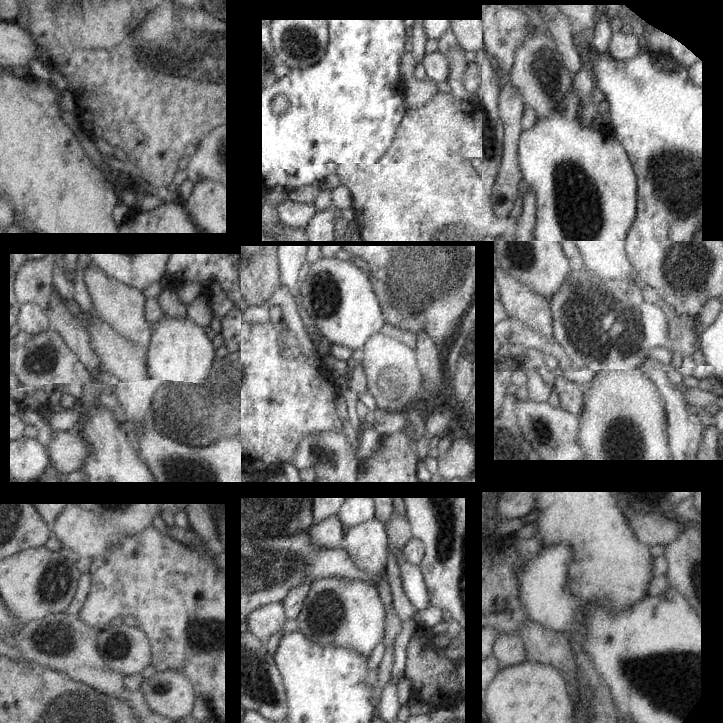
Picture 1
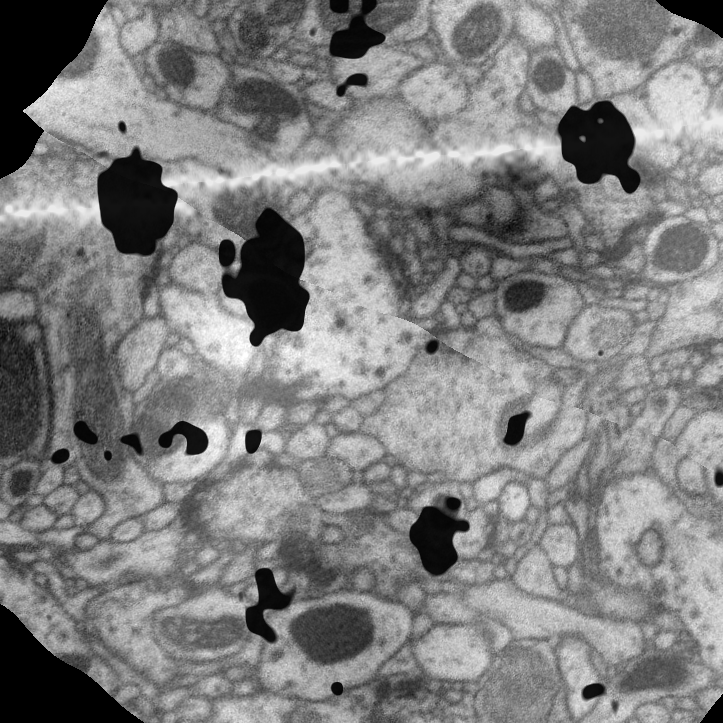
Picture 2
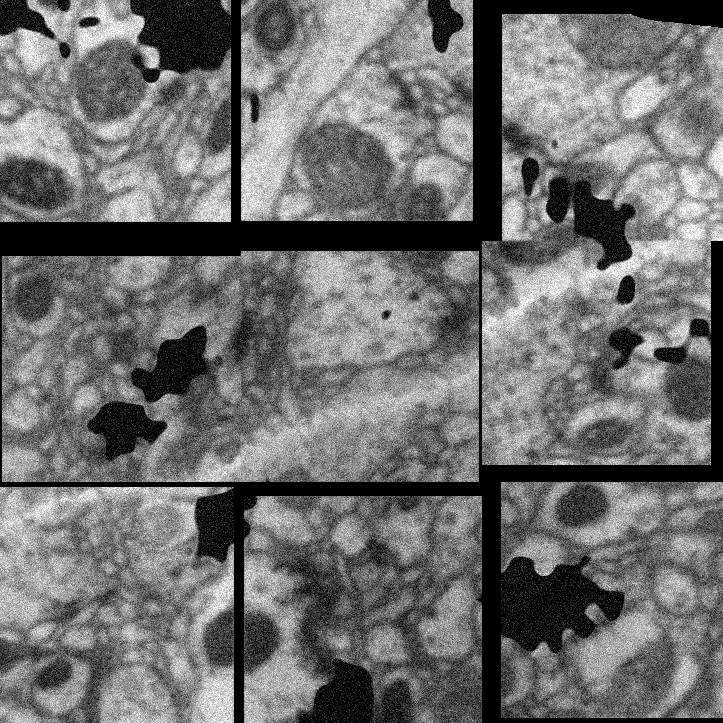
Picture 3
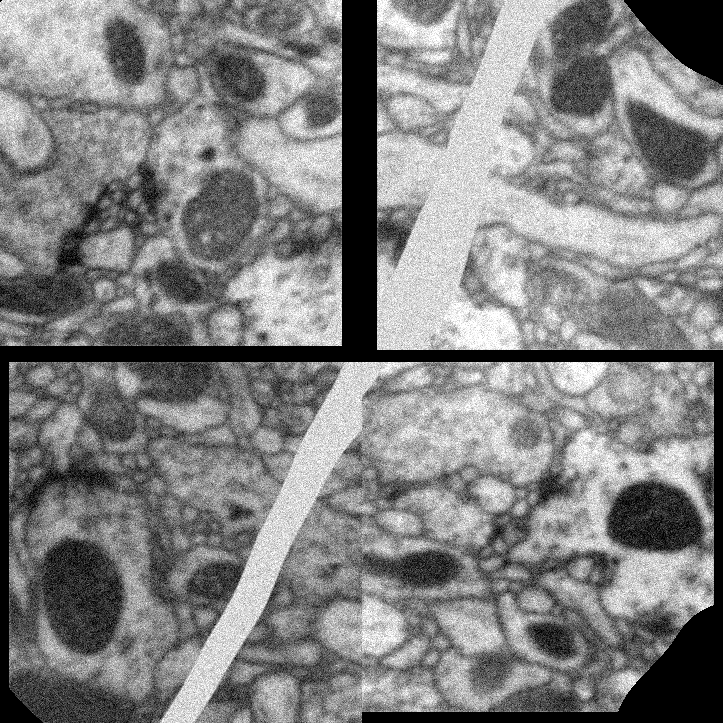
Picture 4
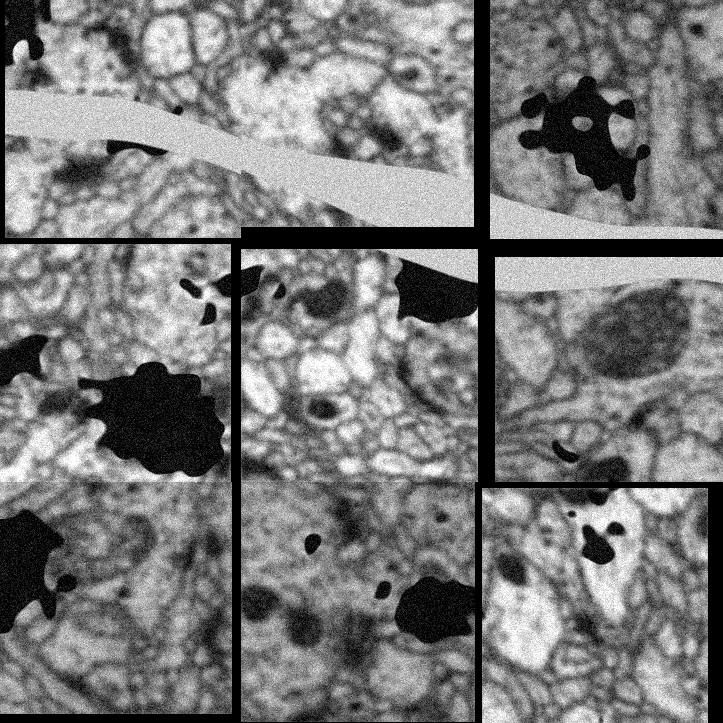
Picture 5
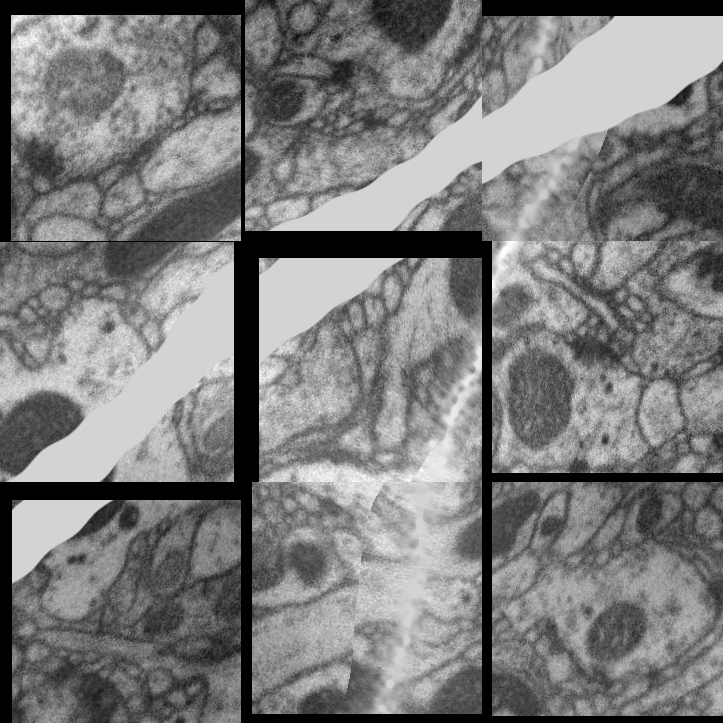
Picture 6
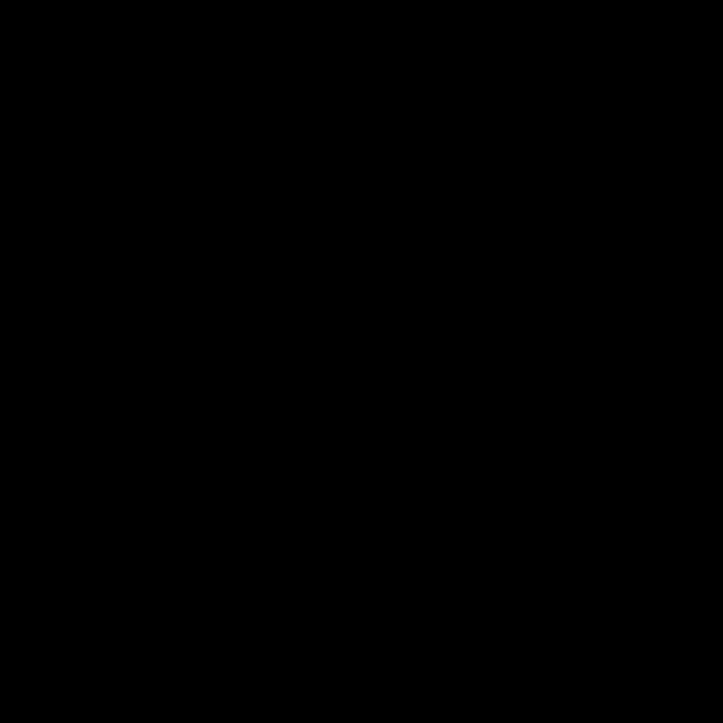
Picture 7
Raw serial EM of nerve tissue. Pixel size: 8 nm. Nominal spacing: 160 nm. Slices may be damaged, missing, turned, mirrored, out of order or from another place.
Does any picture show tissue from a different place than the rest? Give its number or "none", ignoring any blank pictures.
5

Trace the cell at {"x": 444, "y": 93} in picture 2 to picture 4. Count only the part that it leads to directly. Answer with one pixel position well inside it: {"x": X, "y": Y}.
{"x": 507, "y": 150}

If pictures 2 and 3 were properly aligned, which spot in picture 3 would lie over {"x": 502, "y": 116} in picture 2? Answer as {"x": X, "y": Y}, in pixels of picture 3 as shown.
{"x": 101, "y": 307}

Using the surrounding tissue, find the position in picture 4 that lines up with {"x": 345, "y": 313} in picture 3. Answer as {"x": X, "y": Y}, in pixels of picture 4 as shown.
{"x": 301, "y": 294}

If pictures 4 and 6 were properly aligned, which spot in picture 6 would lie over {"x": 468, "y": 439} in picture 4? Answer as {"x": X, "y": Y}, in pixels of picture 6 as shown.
{"x": 291, "y": 399}

